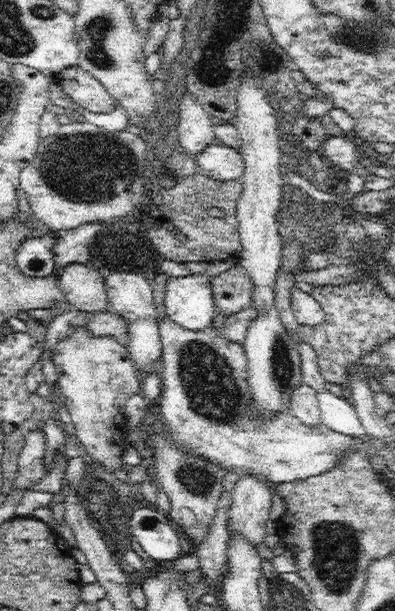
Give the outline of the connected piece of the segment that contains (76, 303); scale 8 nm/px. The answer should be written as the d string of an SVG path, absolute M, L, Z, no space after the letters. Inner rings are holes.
M69 264L58 284L71 308L88 314L111 311L106 280L90 264Z

